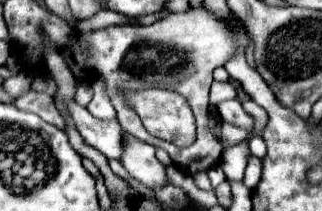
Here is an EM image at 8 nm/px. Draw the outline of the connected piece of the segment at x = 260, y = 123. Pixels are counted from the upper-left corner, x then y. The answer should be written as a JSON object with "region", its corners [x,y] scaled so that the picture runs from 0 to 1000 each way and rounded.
{"region":[[[770,469],[767,479],[755,483],[752,498],[792,573],[783,635],[811,640],[832,578],[832,545],[826,526],[814,507],[801,502],[783,469]]]}

